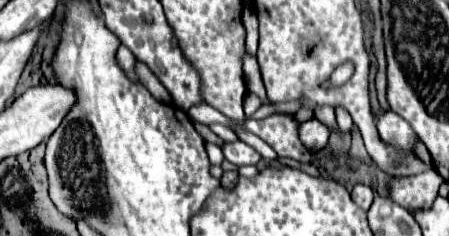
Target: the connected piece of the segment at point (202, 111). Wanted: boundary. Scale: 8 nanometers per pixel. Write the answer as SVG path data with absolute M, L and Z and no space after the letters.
M200 102L200 104L192 106L192 108L188 110L188 114L190 114L194 120L202 122L202 124L220 122L220 124L226 124L226 126L230 126L230 122L228 122L228 118L226 118L226 116L222 116L218 110L214 110L212 106L208 106L208 104L204 104L204 102Z

